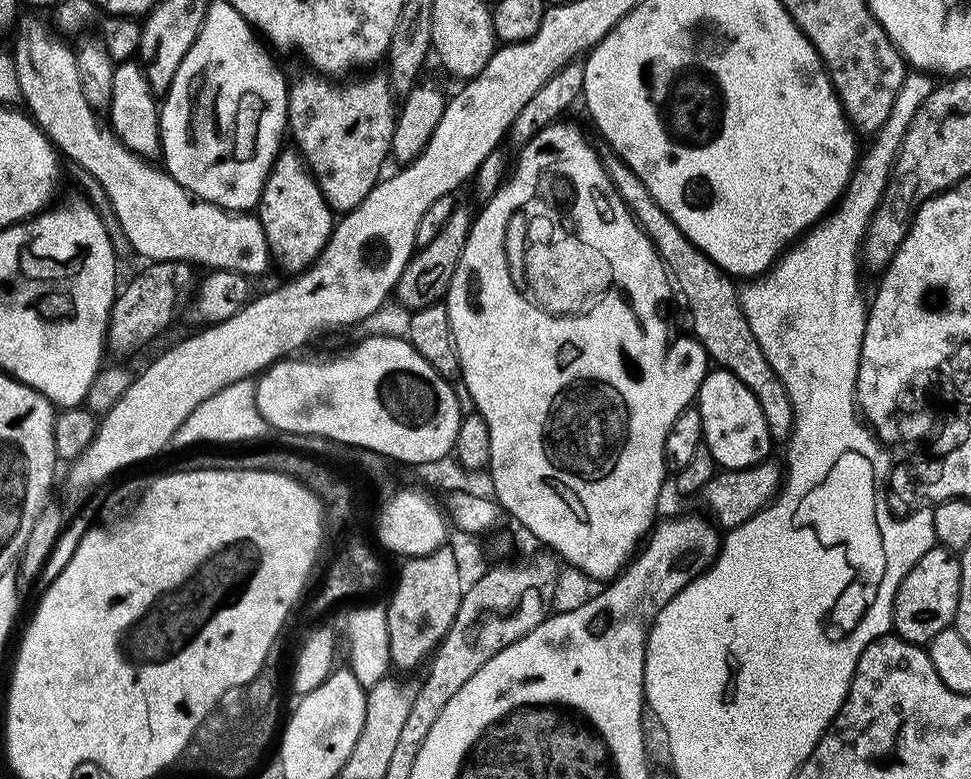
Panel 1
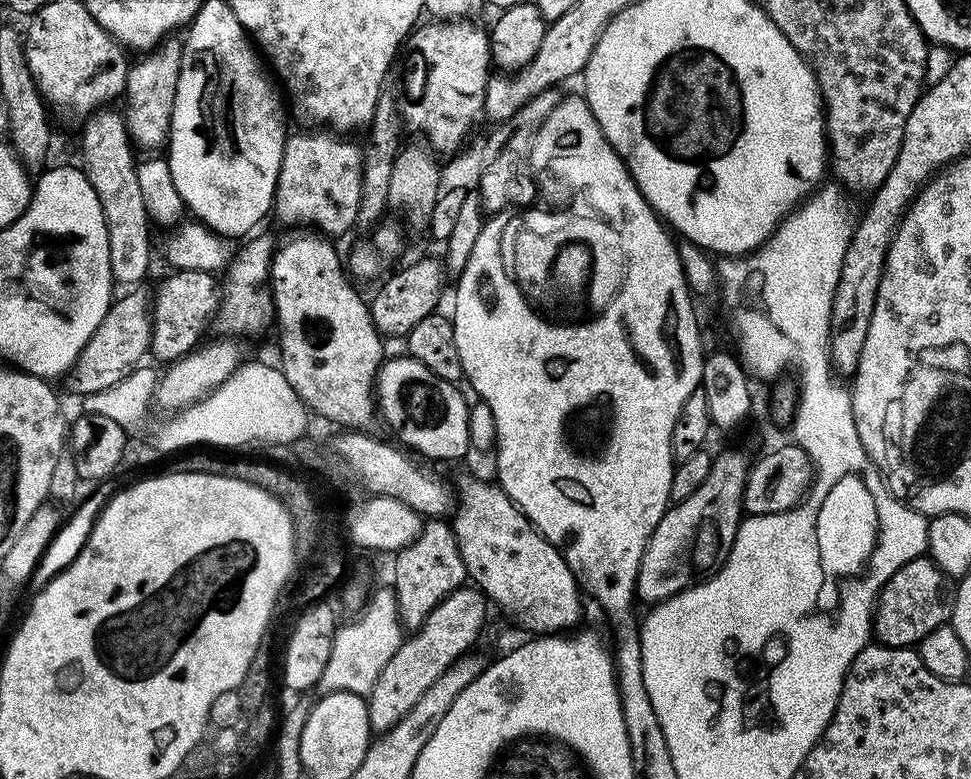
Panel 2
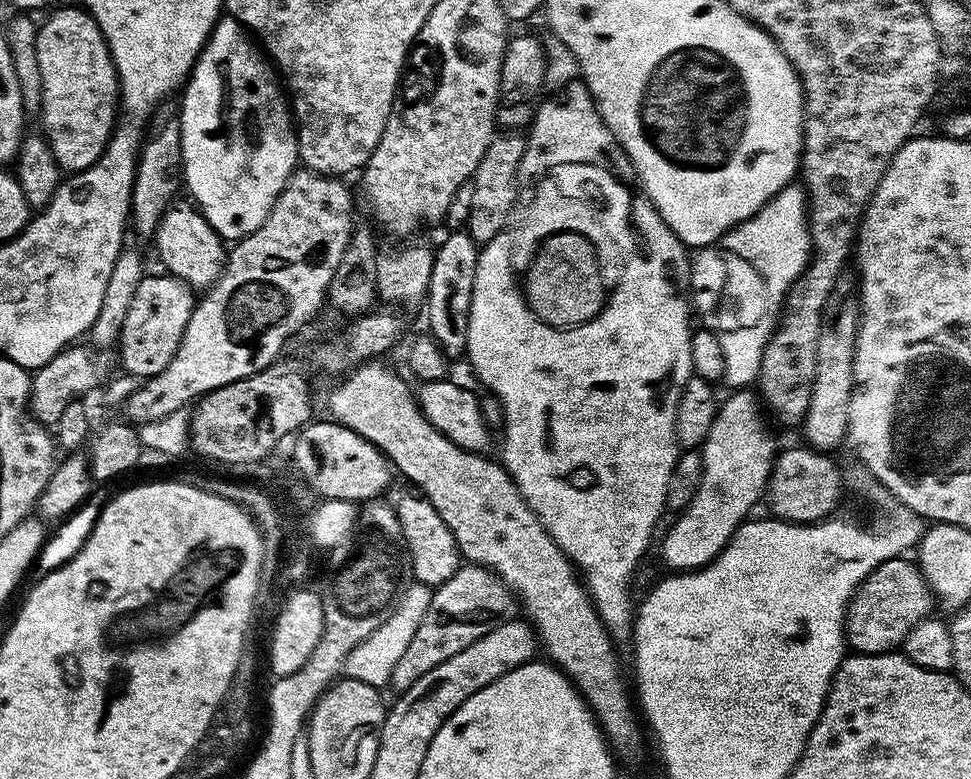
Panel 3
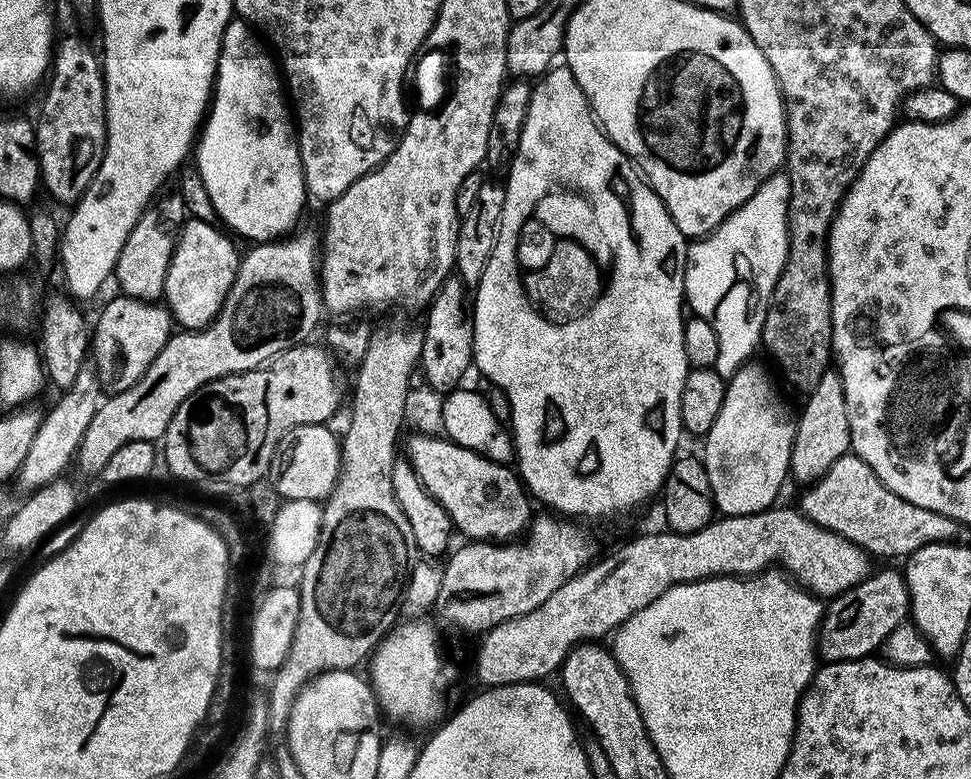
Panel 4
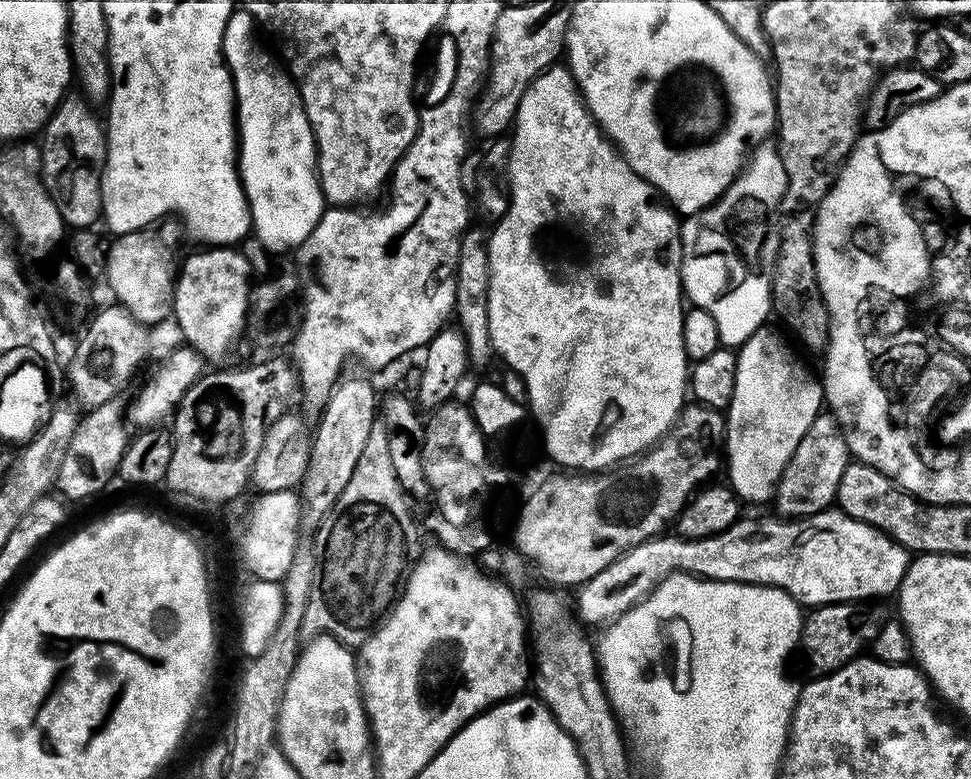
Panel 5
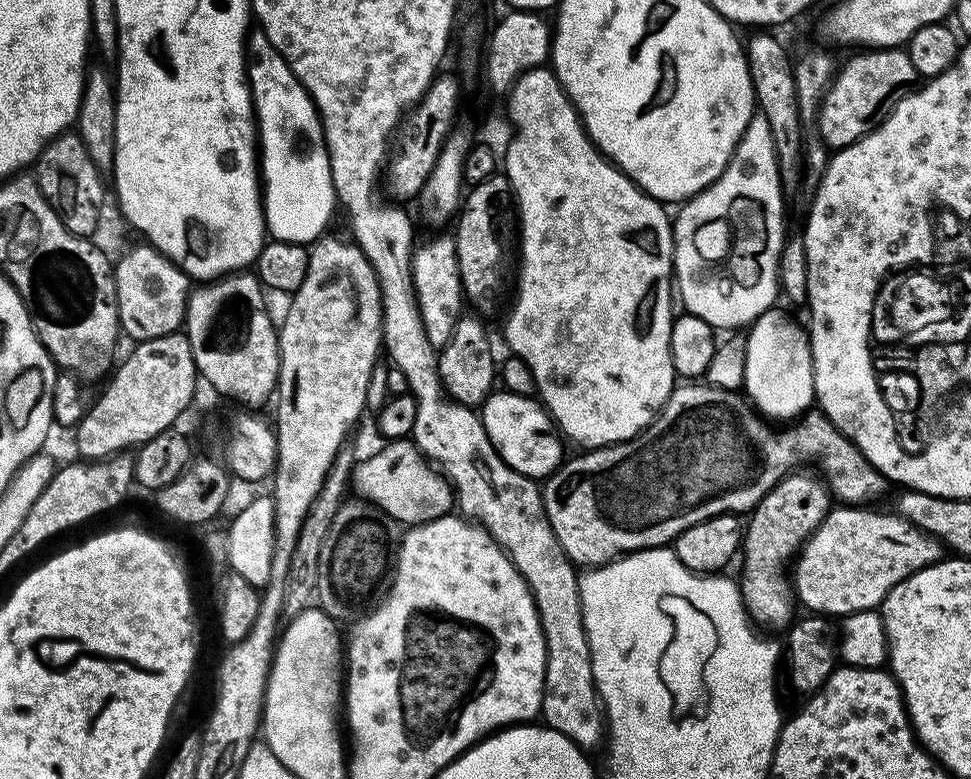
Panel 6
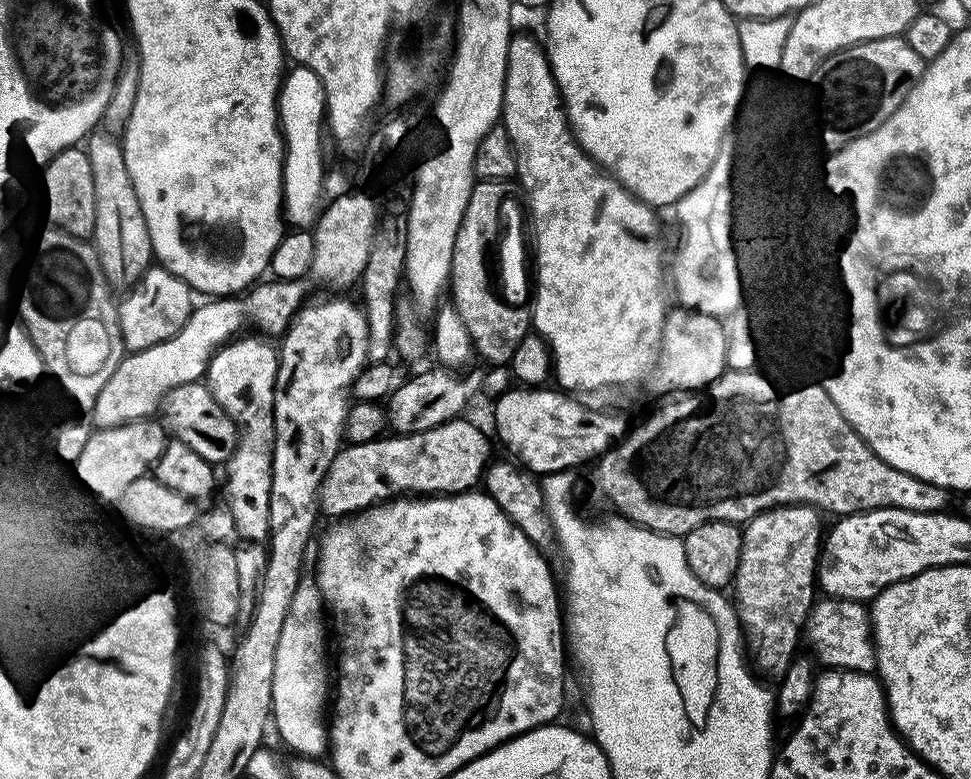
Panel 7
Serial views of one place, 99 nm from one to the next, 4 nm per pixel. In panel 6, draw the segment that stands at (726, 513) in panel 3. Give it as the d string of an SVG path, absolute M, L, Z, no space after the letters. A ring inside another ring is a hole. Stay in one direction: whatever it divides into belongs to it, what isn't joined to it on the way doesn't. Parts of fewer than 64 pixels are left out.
M776 306L769 308L747 329L743 391L761 417L772 422L792 422L809 411L816 398L812 341L805 325L803 328L794 317L778 309Z

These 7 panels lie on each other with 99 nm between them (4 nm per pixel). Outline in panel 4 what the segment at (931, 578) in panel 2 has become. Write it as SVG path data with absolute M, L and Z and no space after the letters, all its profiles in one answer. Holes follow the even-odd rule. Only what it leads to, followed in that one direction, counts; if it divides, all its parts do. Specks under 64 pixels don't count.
M899 567L884 568L877 576L876 573L869 574L861 584L827 601L818 633L819 659L842 662L871 657L881 651L886 638L909 616L908 583L904 580L903 571Z

